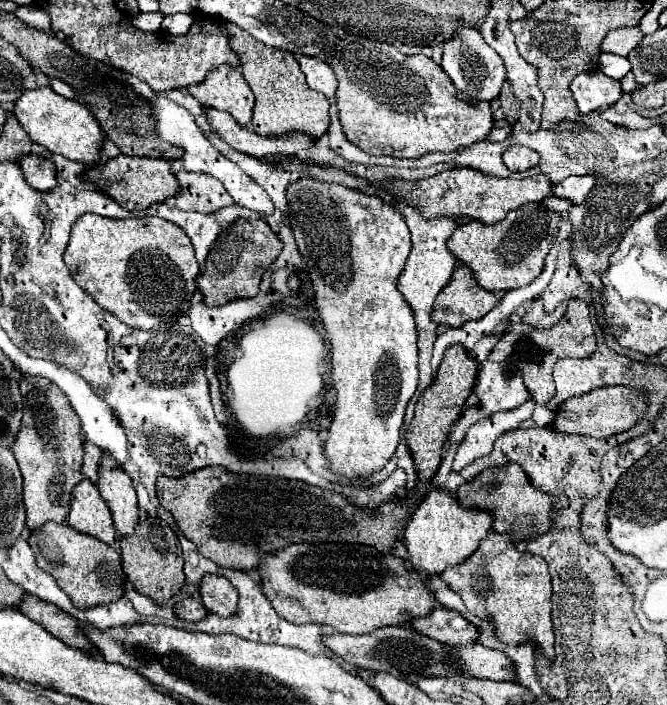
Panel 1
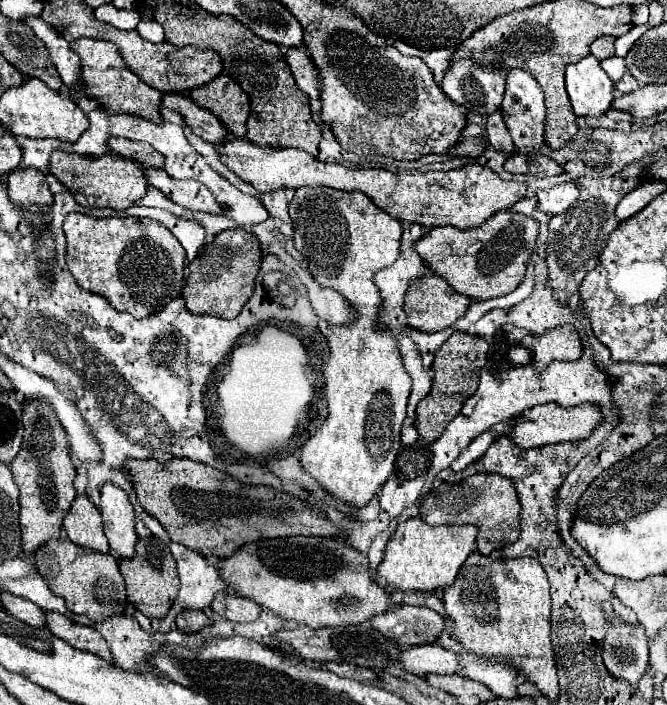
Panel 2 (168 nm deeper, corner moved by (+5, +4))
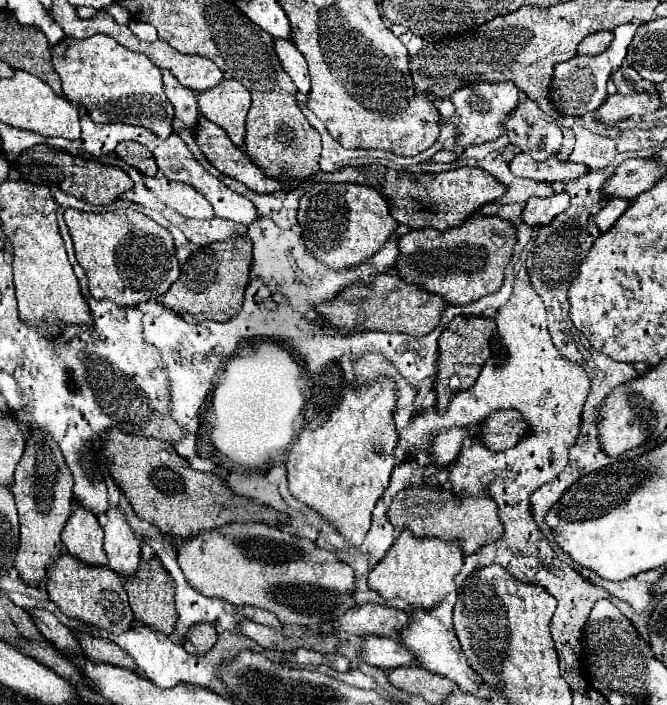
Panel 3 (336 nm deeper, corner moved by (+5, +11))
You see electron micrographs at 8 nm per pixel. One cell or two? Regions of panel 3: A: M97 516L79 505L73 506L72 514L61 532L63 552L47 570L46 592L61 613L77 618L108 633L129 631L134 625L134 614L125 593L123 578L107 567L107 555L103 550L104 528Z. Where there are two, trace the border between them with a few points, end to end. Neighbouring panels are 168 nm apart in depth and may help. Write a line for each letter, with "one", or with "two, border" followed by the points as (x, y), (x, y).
A: two, border (63, 552), (70, 553), (89, 565), (105, 567)

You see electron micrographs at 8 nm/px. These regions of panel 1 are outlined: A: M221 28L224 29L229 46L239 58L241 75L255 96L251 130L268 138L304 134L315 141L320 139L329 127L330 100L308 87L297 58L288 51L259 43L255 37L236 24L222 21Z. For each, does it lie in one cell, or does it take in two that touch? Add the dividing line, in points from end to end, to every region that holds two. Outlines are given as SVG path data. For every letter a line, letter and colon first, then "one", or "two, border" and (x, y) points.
A: one

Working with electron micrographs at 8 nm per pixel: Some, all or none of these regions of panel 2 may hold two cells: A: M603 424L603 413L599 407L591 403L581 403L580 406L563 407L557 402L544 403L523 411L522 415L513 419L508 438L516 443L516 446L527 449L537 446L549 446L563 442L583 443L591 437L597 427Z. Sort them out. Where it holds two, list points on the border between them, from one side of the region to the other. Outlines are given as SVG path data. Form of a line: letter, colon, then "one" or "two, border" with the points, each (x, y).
A: one

